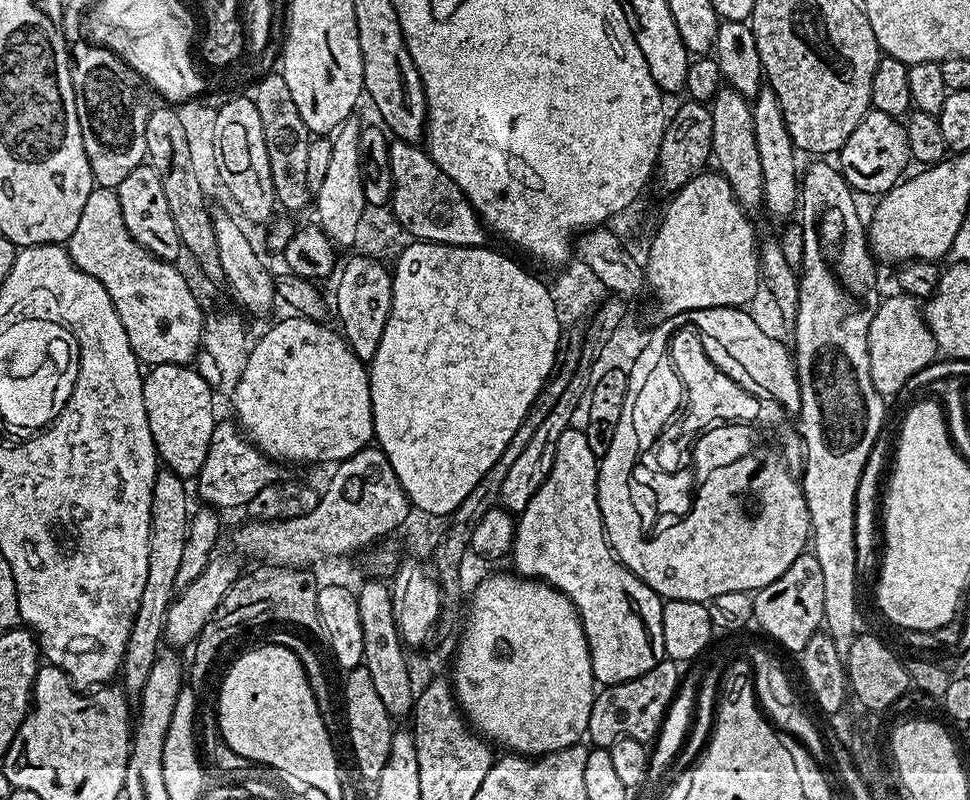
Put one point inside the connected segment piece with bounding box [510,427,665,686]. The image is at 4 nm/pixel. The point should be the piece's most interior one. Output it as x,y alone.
560,539

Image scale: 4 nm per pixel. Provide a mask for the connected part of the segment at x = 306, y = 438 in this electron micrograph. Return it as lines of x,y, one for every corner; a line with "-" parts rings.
288,314
285,320
277,322
273,328
268,328
260,336
260,341
253,343
248,350
246,368
238,386
233,390
231,397
231,411
234,413
235,423
241,432
260,449
264,455
274,462
289,460
292,464
328,464
339,462
358,454
362,449
373,443
372,434
372,403
370,402
370,382
368,381
368,368
365,361
358,359
351,351
344,336
335,327
327,328
327,323
319,320
307,320
299,314

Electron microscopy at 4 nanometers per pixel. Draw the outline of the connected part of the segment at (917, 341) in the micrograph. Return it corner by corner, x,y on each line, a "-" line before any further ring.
901,295
881,299
876,307
874,322
870,322
868,335
870,350
870,378
874,378
874,390
885,398
896,396
935,356
938,356
934,334
924,323
924,314
918,300

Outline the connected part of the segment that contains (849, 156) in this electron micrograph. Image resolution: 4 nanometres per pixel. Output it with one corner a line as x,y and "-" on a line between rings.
869,110
862,122
858,122
854,134
850,134
850,138
846,138
840,147
838,159
839,172
857,193
869,192
872,198
876,198
889,192
895,184
900,183
912,160
910,142
903,123
890,114

